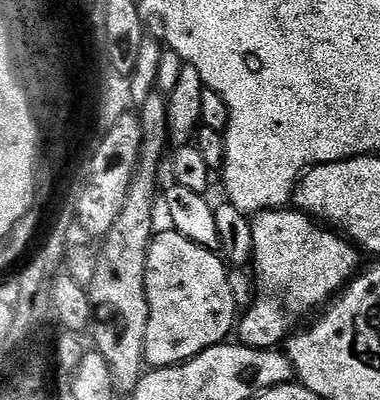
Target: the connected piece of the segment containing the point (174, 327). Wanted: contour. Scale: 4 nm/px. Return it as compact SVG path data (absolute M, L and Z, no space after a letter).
M173 231L159 232L150 242L148 251L148 267L146 268L146 294L148 295L148 331L144 351L146 365L163 369L184 363L200 351L213 345L221 345L226 337L235 332L236 318L240 309L234 306L234 289L230 286L230 273L225 260L215 250L205 249L192 239L184 239L184 235Z

